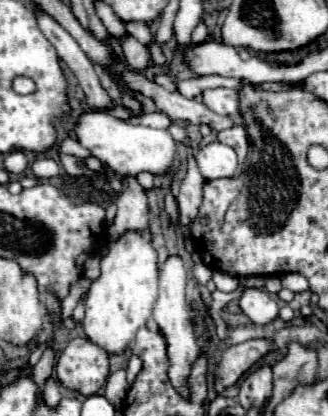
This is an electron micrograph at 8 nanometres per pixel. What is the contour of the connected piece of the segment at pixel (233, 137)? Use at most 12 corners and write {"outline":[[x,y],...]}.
{"outline":[[231,127],[219,133],[219,141],[231,145],[239,161],[249,149],[247,129]]}

